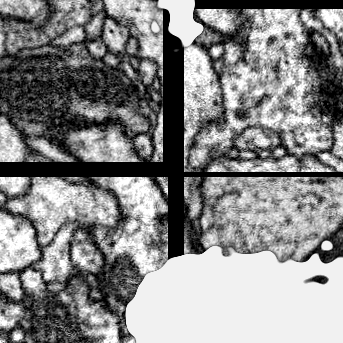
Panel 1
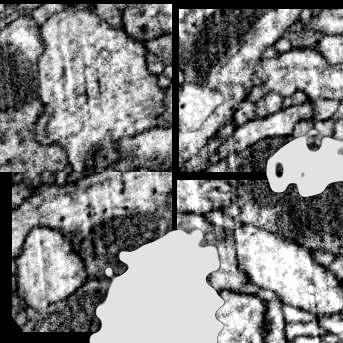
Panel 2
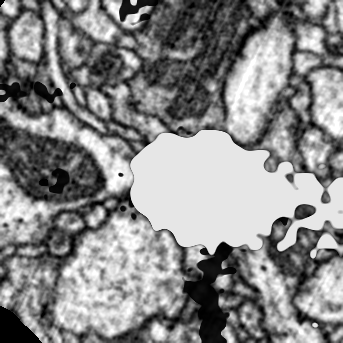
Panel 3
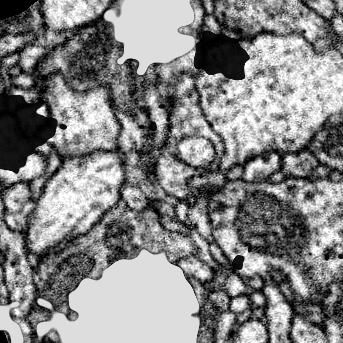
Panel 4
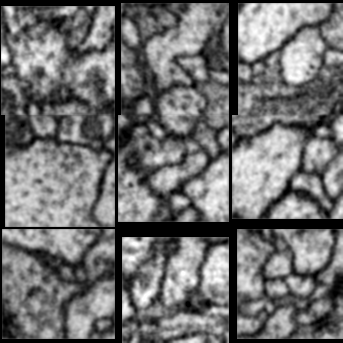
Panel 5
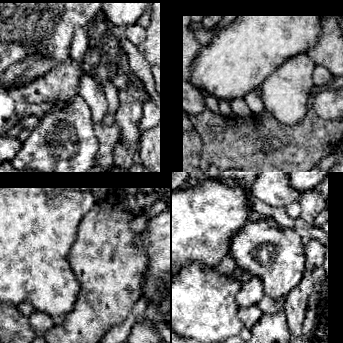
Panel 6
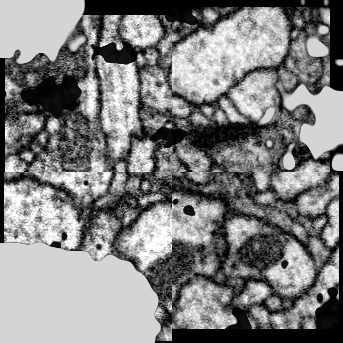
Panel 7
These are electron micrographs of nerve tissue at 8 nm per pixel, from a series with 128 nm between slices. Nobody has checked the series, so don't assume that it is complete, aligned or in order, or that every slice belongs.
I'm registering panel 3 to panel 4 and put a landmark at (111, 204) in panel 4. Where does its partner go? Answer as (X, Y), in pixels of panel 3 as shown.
(218, 119)

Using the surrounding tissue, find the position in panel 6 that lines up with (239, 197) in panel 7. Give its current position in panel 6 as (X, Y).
(233, 202)

